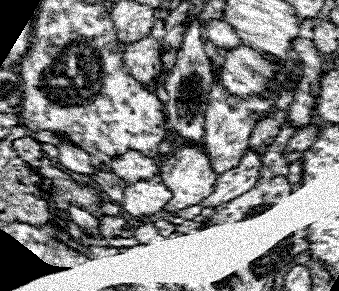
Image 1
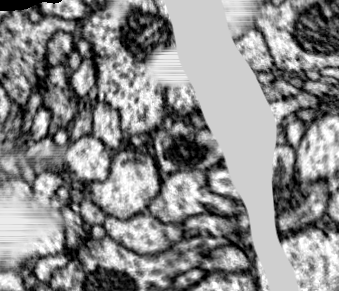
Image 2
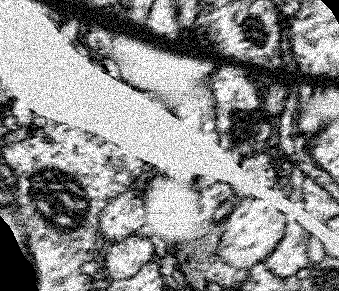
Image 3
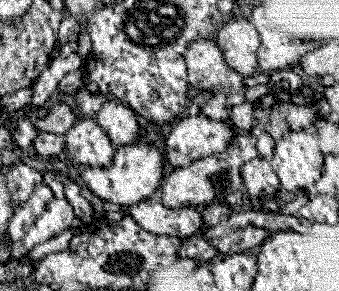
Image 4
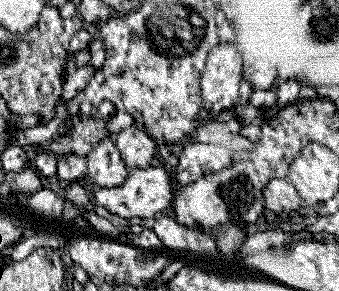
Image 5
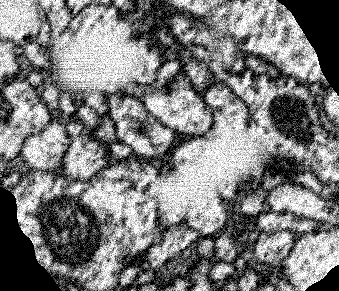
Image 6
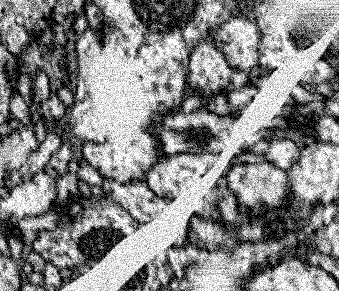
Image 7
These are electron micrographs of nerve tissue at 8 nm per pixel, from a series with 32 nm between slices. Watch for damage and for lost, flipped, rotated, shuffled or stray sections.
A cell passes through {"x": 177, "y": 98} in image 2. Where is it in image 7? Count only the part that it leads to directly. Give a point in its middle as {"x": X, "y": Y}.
{"x": 209, "y": 71}

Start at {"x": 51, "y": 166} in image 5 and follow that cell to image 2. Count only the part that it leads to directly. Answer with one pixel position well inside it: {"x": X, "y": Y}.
{"x": 42, "y": 120}

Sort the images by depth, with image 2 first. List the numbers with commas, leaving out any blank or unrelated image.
2, 1, 7, 6, 4, 3, 5

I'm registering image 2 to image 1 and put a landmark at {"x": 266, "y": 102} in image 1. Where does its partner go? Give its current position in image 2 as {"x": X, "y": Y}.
{"x": 233, "y": 207}

